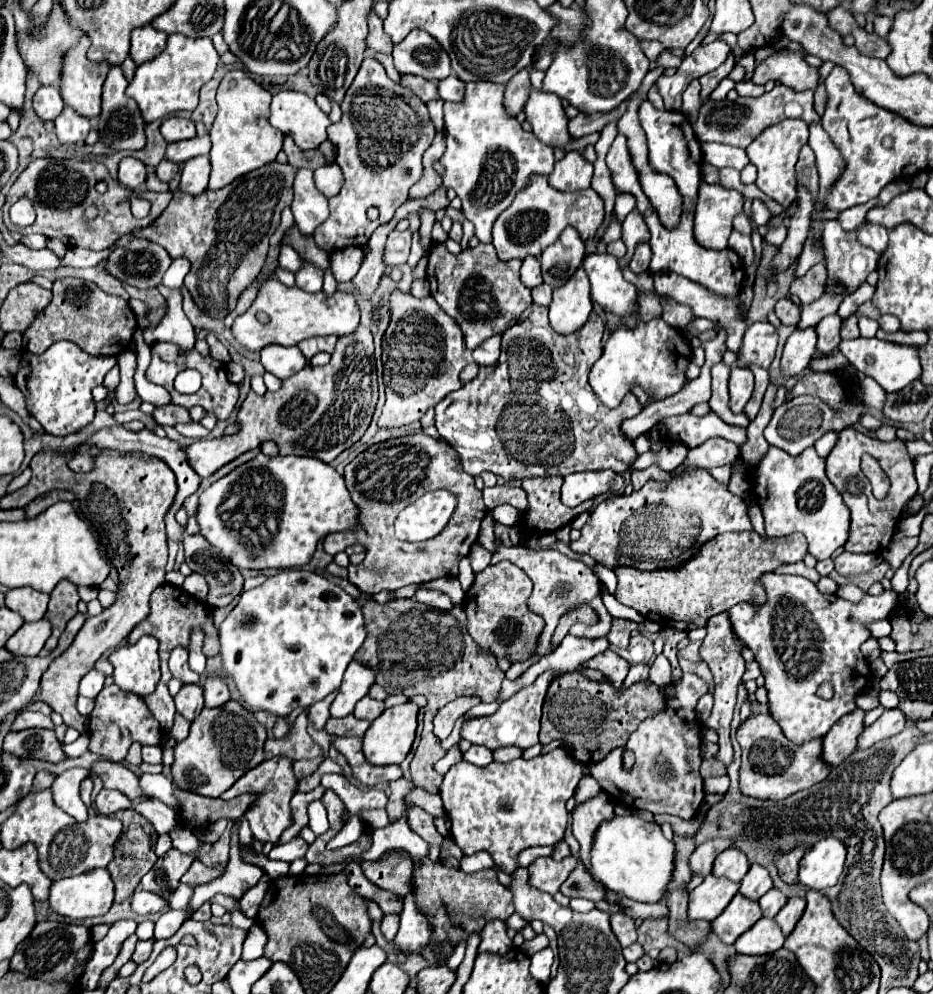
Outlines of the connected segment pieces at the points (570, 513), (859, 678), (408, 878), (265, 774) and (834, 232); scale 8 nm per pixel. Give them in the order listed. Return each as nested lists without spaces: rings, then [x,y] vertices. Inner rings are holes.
[[[544,477],[544,479],[524,479],[522,489],[528,495],[530,509],[522,517],[522,527],[528,533],[538,531],[556,531],[568,525],[578,513],[588,511],[592,501],[584,501],[578,507],[568,507],[560,501],[560,477]]]
[[[766,573],[760,577],[760,585],[764,585],[766,601],[756,609],[752,601],[744,601],[740,605],[734,605],[730,609],[730,621],[734,627],[734,633],[746,643],[748,649],[756,653],[756,659],[762,667],[762,675],[766,677],[766,689],[770,699],[770,715],[778,721],[784,735],[794,743],[804,743],[814,737],[822,737],[830,731],[830,727],[846,713],[856,709],[854,697],[860,693],[866,693],[870,689],[870,669],[868,661],[860,653],[860,645],[870,637],[868,625],[872,621],[888,619],[888,613],[892,607],[900,603],[896,591],[884,591],[878,597],[864,597],[862,603],[850,603],[838,595],[824,595],[818,591],[818,587],[800,575],[778,575],[778,573]],[[822,683],[832,683],[834,697],[822,699],[814,695]]]
[[[391,850],[380,861],[360,861],[366,877],[374,881],[380,889],[386,889],[400,897],[412,892],[413,863],[408,852]]]
[[[272,757],[268,761],[262,761],[260,765],[256,765],[248,773],[244,773],[244,777],[240,777],[240,781],[236,781],[236,785],[232,785],[226,793],[222,793],[222,799],[234,799],[236,795],[246,793],[246,791],[260,793],[256,803],[252,803],[252,807],[246,811],[246,819],[250,823],[250,829],[252,829],[252,835],[256,841],[276,843],[280,833],[292,823],[290,797],[296,791],[296,783],[298,781],[292,773],[292,761],[288,757]]]
[[[824,219],[824,251],[828,277],[854,291],[876,269],[880,255],[856,241],[854,231],[844,231],[838,221]]]

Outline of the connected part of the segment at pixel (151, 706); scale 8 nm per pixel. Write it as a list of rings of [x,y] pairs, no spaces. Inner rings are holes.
[[[160,681],[156,691],[148,697],[144,697],[146,705],[148,705],[148,711],[158,719],[160,727],[164,731],[170,731],[172,725],[174,725],[174,715],[176,715],[176,709],[174,709],[174,699],[168,691],[168,687]]]

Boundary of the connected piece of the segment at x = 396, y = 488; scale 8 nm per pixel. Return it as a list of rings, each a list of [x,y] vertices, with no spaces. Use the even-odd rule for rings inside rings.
[[[414,433],[376,443],[346,465],[344,479],[352,499],[362,509],[362,527],[326,537],[324,549],[326,553],[340,553],[356,543],[366,547],[366,559],[358,569],[368,575],[350,579],[354,585],[366,593],[380,593],[382,589],[398,589],[412,583],[434,581],[438,577],[458,577],[458,563],[468,555],[470,547],[478,539],[480,521],[486,515],[486,507],[482,503],[482,491],[474,485],[474,477],[464,473],[458,453],[446,441],[432,439],[426,433]],[[434,489],[448,489],[458,497],[458,507],[456,513],[452,513],[452,521],[448,521],[436,537],[422,543],[406,543],[396,539],[394,517],[400,509]]]

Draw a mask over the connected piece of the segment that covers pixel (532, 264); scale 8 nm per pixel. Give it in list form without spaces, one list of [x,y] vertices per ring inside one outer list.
[[[526,257],[520,269],[520,279],[526,287],[536,287],[542,283],[542,271],[540,271],[540,261],[536,257]]]

